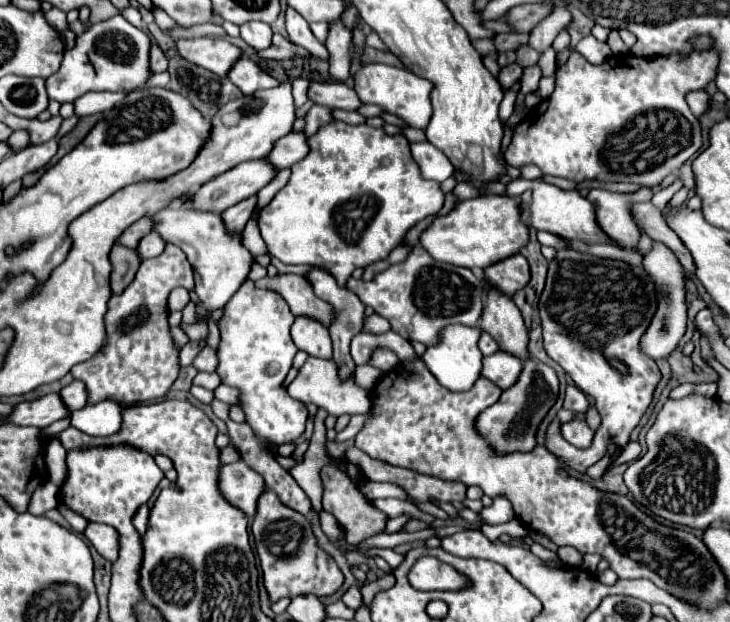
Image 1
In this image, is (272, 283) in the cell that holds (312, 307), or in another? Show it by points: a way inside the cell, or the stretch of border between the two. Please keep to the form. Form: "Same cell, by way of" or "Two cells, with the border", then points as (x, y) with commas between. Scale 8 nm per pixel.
Same cell, by way of (292, 296)

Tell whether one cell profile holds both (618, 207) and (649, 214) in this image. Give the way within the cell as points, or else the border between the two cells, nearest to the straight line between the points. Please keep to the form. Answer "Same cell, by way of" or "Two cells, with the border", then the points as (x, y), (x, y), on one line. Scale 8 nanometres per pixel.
Two cells, with the border (641, 234), (639, 228), (636, 226), (636, 223), (634, 222), (634, 217), (632, 216), (630, 206), (636, 202), (650, 201)

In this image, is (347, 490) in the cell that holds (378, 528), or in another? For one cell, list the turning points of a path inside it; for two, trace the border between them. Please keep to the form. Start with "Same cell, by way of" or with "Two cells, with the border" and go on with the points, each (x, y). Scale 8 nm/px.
Same cell, by way of (366, 512)

